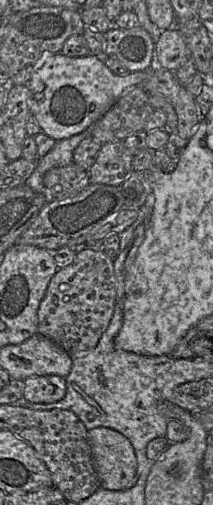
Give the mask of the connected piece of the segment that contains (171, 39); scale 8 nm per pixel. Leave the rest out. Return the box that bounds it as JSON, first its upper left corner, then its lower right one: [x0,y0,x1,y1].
[155,30,192,71]

